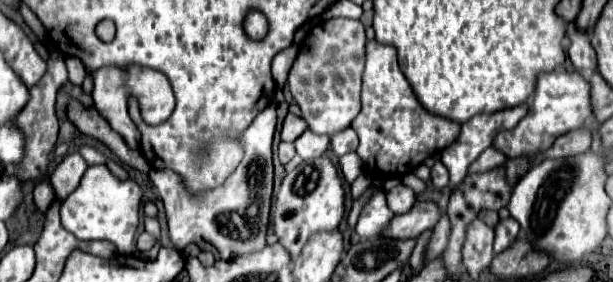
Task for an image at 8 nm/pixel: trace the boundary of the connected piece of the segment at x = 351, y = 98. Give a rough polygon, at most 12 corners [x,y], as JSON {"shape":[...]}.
{"shape":[[312,27],[288,85],[314,133],[360,113],[366,33]]}

